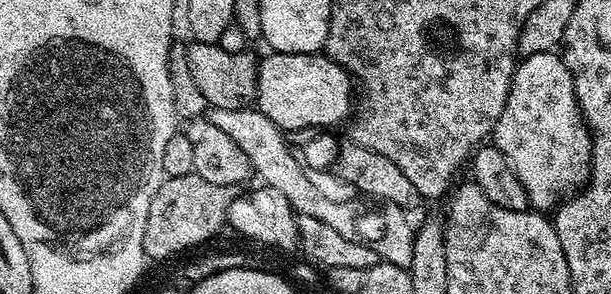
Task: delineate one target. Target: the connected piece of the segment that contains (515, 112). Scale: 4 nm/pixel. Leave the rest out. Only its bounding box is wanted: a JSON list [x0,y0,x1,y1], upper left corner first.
[494,52,592,211]

